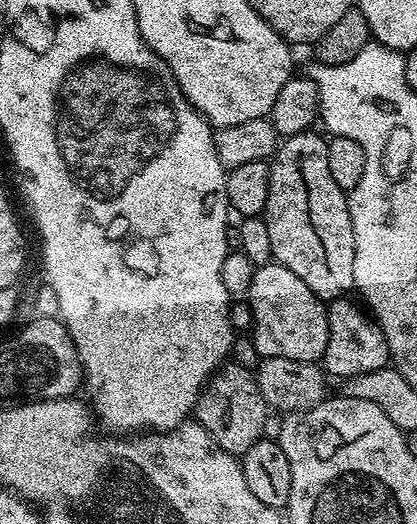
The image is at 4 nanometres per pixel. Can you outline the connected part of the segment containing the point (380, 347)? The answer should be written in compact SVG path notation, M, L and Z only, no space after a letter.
M348 296L333 298L326 306L328 339L322 366L333 379L347 380L366 372L383 370L390 362L390 344L386 340L384 331L363 309L360 311L350 299L351 297Z

